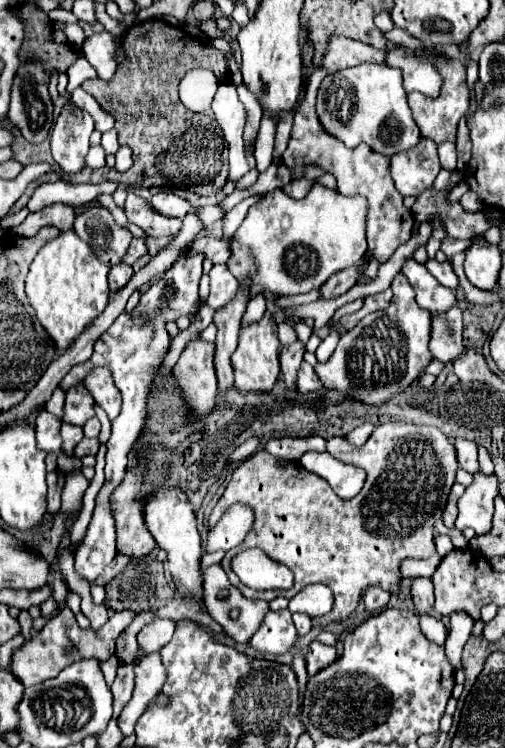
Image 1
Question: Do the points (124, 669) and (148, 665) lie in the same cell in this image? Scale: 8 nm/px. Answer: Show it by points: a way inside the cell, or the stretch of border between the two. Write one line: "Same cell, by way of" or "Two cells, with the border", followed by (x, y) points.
Two cells, with the border (118, 719), (121, 715), (121, 712), (123, 711), (123, 708), (129, 703), (129, 700), (131, 700), (134, 692), (135, 662)

